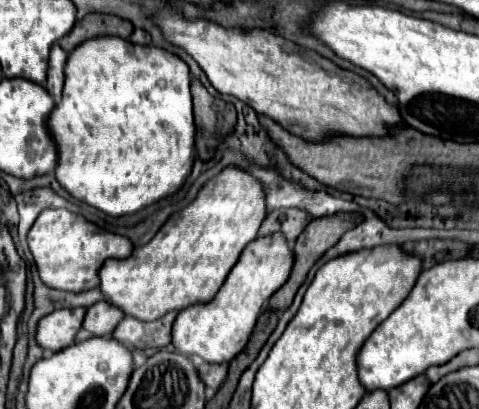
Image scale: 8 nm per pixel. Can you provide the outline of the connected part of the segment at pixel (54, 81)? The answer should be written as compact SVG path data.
M54 44L50 58L48 58L48 78L44 82L44 88L54 96L56 102L60 102L60 96L62 96L66 58L68 58L68 54L58 44Z

